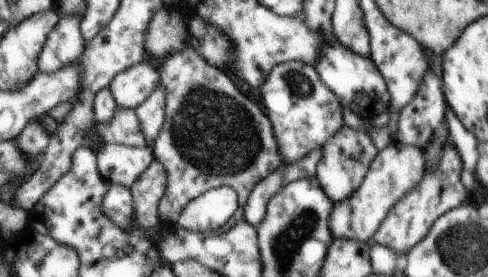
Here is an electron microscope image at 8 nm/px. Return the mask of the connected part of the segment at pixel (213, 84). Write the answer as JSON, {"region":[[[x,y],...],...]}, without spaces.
{"region":[[[190,43],[181,50],[171,51],[162,61],[158,71],[160,86],[165,89],[165,120],[152,146],[155,160],[162,162],[167,173],[167,188],[159,203],[160,222],[177,226],[179,215],[190,200],[208,190],[230,186],[237,193],[239,206],[231,221],[218,229],[218,233],[224,234],[245,219],[245,205],[252,188],[283,162],[273,125],[254,101],[250,101],[236,89],[234,79],[229,73],[211,66]]]}

